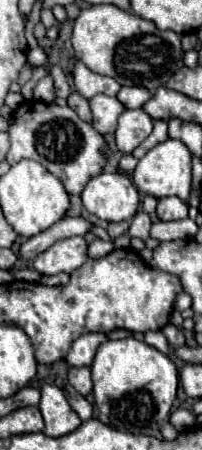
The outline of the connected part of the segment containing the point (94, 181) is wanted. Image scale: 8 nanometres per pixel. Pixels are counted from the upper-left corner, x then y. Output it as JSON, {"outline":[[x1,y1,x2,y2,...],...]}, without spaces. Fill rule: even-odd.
{"outline":[[121,172,91,178,81,194,87,212,99,216,105,222,131,220,139,208,139,192,133,180]]}

